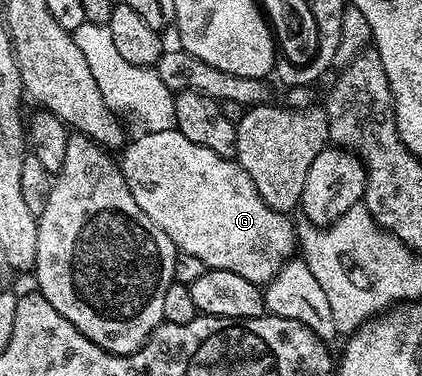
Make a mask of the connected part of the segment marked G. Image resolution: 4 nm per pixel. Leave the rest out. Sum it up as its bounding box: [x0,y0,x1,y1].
[119,130,299,285]

